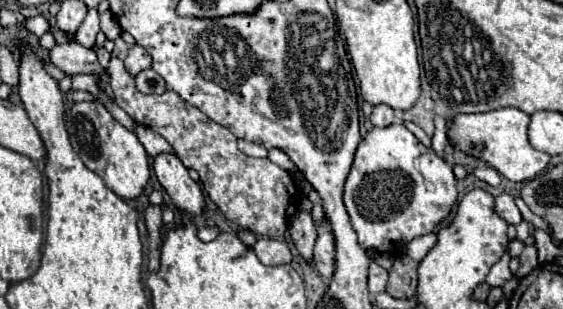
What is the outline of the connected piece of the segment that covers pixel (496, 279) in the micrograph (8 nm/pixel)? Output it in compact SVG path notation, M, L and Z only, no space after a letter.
M506 250L506 254L504 254L504 256L502 256L494 266L492 266L492 270L488 272L486 282L488 282L490 286L504 286L508 280L516 278L516 274L510 272L508 262L510 262L510 254L508 254L508 250Z

